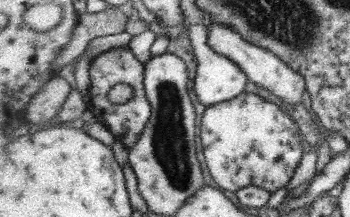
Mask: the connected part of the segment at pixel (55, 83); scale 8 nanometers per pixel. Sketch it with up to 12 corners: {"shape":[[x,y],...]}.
{"shape":[[53,77],[31,99],[24,121],[45,124],[59,114],[73,86]]}

